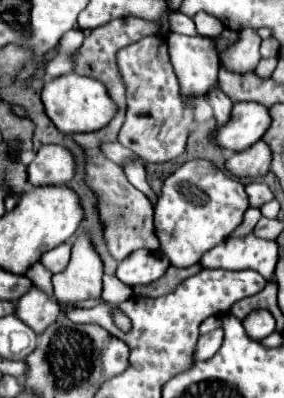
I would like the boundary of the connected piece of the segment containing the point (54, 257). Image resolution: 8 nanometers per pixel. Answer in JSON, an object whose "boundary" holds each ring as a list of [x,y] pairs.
{"boundary":[[[66,242],[64,246],[60,246],[60,248],[54,248],[52,252],[46,252],[44,256],[42,256],[42,264],[52,272],[52,274],[58,274],[58,272],[62,272],[66,266],[68,266],[68,260],[70,260],[70,244]]]}

